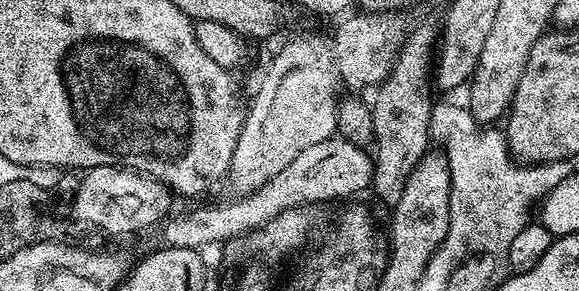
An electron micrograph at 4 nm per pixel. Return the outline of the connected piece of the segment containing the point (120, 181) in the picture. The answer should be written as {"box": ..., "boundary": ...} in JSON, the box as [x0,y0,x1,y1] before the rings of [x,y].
{"box":[74,167,172,235],"boundary":[[[92,167],[85,172],[74,195],[74,215],[90,229],[110,235],[134,235],[137,231],[157,228],[171,214],[172,192],[163,183],[127,167]]]}

